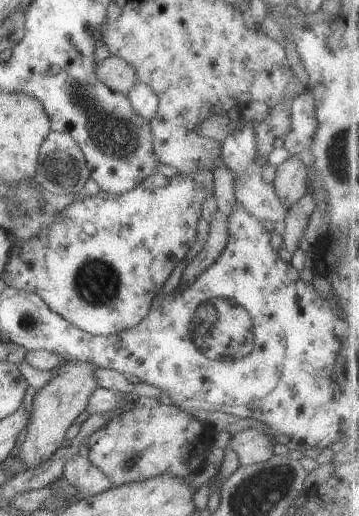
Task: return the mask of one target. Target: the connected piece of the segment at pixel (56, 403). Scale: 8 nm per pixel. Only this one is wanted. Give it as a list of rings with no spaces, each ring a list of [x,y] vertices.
[[[64,361],[56,368],[52,380],[48,380],[42,388],[35,390],[24,442],[20,445],[17,455],[28,469],[36,468],[51,458],[62,443],[67,428],[86,409],[90,394],[97,388],[94,368],[88,362]]]

